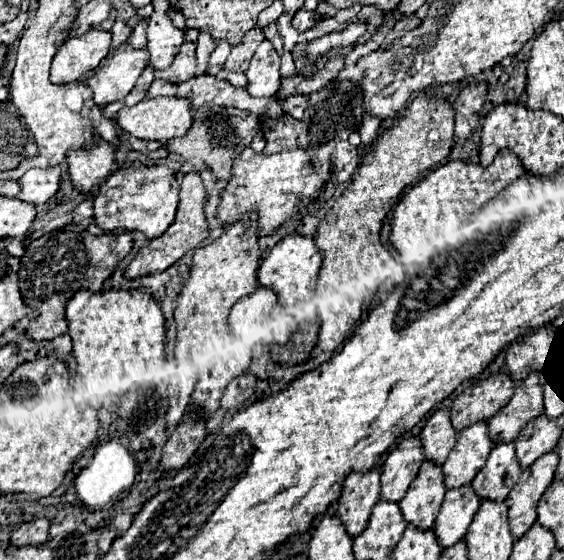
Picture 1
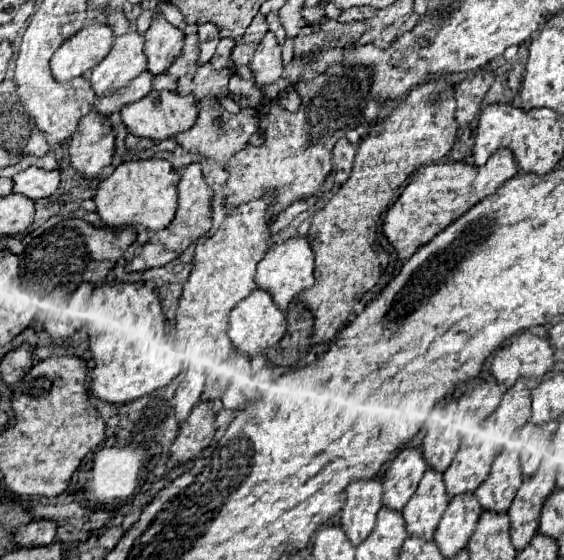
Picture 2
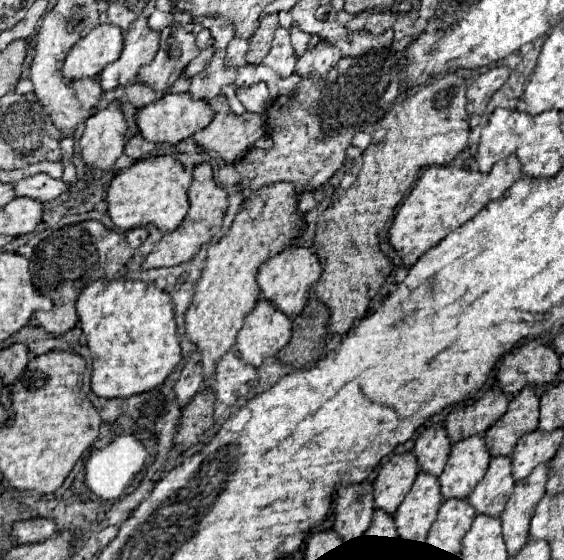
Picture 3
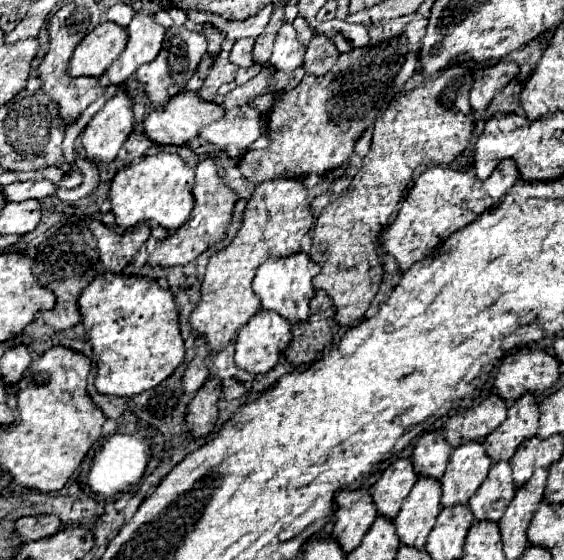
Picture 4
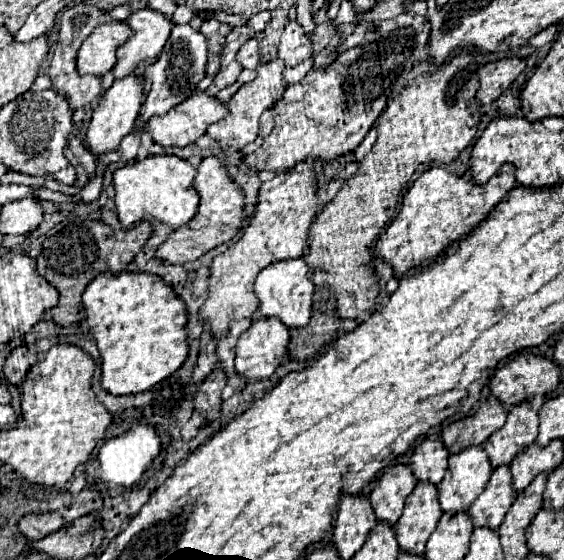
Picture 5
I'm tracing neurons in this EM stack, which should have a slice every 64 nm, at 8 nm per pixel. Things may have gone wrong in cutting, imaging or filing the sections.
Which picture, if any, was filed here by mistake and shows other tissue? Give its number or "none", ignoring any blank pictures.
none

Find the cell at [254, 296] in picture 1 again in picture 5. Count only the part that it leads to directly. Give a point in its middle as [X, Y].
[258, 353]

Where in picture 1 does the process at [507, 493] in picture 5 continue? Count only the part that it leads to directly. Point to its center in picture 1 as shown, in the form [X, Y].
[494, 482]

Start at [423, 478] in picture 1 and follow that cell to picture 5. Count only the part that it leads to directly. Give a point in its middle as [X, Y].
[421, 514]

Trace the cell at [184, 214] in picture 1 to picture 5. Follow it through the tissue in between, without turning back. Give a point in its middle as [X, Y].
[221, 201]

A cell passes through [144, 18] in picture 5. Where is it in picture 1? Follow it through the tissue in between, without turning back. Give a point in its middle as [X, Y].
[115, 80]

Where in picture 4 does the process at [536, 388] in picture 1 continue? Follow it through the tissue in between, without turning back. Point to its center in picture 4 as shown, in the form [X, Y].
[523, 420]

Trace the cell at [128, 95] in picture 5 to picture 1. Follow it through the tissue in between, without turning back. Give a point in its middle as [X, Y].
[88, 169]

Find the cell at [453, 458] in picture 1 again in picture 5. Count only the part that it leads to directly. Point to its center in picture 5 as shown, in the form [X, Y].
[470, 470]

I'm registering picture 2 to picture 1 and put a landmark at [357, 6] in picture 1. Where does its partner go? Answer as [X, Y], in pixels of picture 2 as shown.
[355, 2]

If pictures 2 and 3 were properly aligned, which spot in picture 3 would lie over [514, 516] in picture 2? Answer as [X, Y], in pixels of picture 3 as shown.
[507, 514]

